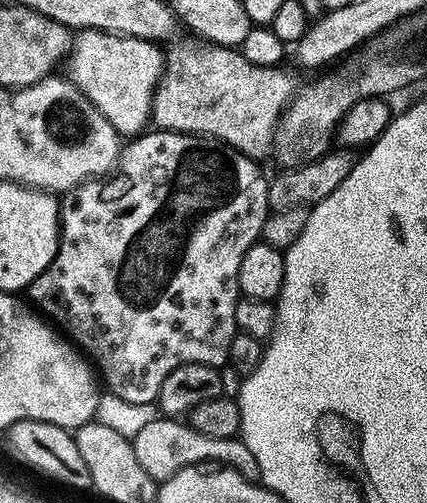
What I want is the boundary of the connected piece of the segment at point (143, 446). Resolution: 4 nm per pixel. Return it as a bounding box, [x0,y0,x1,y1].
[133,416,259,484]

